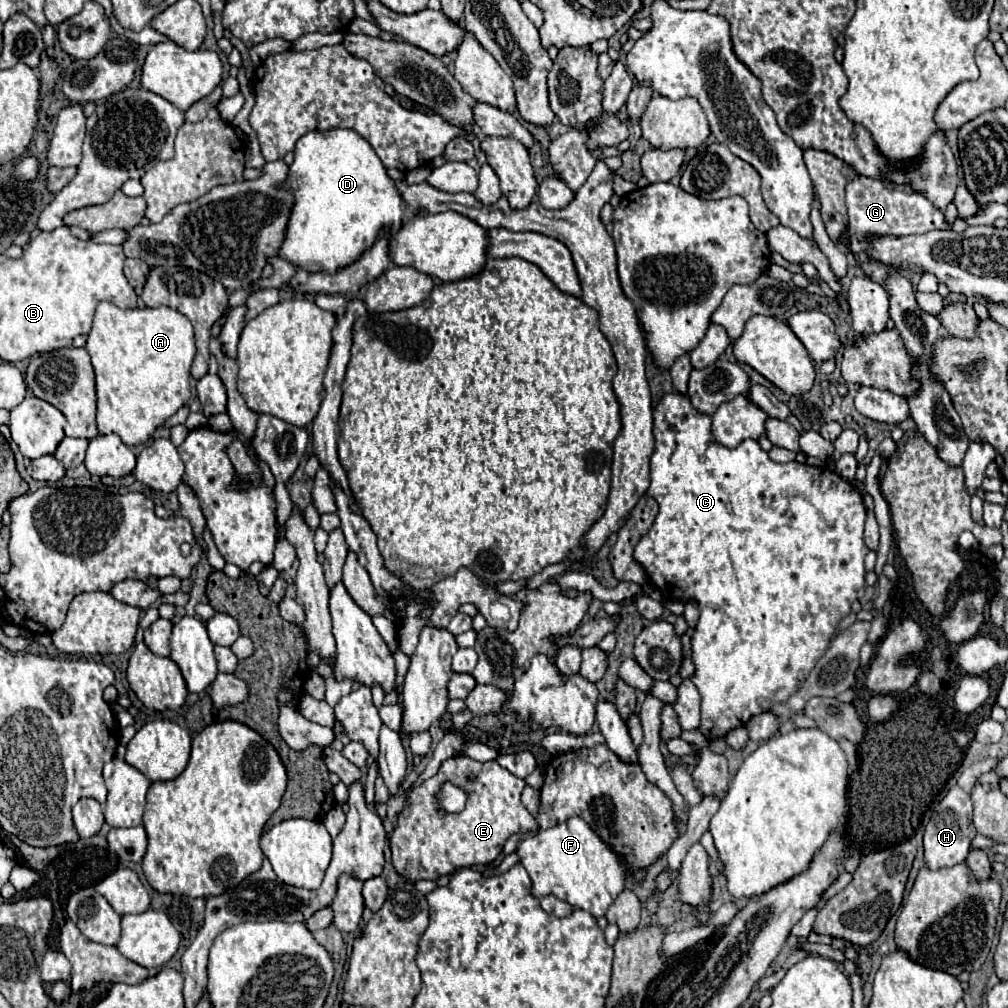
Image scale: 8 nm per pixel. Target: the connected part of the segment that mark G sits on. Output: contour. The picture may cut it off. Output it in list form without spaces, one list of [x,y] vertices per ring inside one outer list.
[[[856,174],[852,182],[846,184],[846,206],[850,218],[850,250],[856,256],[856,262],[868,262],[868,242],[866,238],[874,238],[876,234],[926,234],[930,230],[948,230],[950,224],[944,218],[944,212],[936,208],[922,194],[906,194],[900,190],[888,190],[880,180]]]

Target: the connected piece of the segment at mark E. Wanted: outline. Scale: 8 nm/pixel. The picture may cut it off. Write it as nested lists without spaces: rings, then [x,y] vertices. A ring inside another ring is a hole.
[[[462,754],[444,760],[436,776],[412,790],[410,806],[402,810],[398,824],[394,826],[390,848],[396,872],[406,876],[410,882],[438,880],[440,876],[454,874],[460,868],[492,862],[496,856],[500,856],[504,842],[512,834],[528,834],[538,830],[534,816],[520,802],[524,786],[524,778],[514,776],[496,760],[478,762]],[[446,780],[458,788],[466,788],[466,810],[446,814],[436,806],[436,792],[440,792]]]

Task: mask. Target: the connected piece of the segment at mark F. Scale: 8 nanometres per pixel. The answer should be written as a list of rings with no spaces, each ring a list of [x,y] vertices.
[[[576,816],[552,828],[538,830],[534,836],[528,836],[518,844],[516,854],[520,856],[520,864],[530,874],[532,896],[544,898],[552,894],[570,906],[588,910],[594,918],[606,914],[608,906],[624,890],[628,876],[624,862],[620,862],[616,854],[612,854],[612,850],[600,842],[598,834],[582,818]]]

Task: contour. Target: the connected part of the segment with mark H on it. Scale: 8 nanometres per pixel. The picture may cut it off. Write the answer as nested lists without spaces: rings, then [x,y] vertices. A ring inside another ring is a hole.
[[[954,786],[946,798],[938,804],[936,812],[932,814],[926,830],[924,830],[924,862],[930,870],[938,870],[944,866],[956,866],[966,860],[970,852],[970,840],[974,838],[976,830],[972,824],[972,800],[970,796]]]

